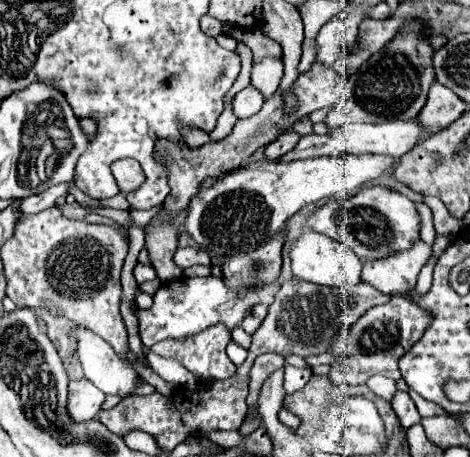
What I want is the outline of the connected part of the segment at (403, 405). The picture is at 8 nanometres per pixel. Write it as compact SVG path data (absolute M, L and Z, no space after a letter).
M399 390L399 392L395 394L395 400L391 402L391 406L393 406L393 412L395 412L395 416L399 418L403 430L409 430L411 426L419 424L421 416L419 416L419 412L417 412L417 408L415 408L415 404L413 404L413 400L409 398L407 392L401 392L401 390Z

